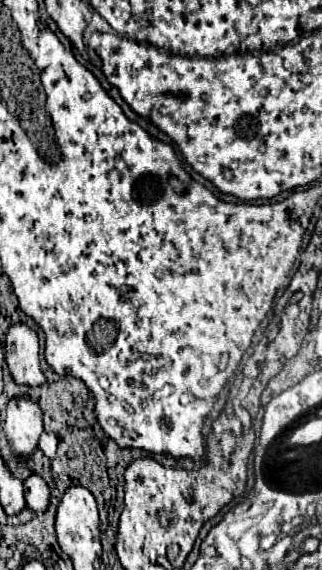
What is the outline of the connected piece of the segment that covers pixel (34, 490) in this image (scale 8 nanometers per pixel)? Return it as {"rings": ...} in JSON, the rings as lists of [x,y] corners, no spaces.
{"rings":[[[32,474],[24,482],[24,486],[26,486],[26,504],[28,504],[28,508],[32,512],[46,512],[46,508],[50,504],[50,488],[48,488],[48,484],[40,476]]]}

